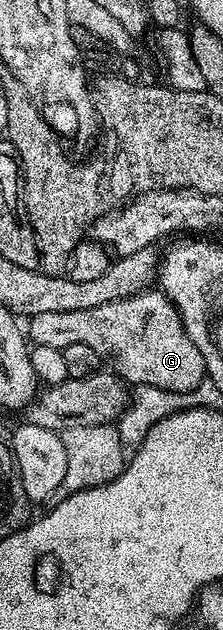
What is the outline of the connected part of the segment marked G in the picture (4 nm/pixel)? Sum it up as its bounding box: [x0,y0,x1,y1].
[29,289,207,391]

